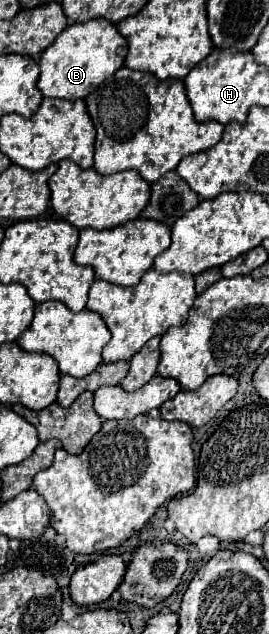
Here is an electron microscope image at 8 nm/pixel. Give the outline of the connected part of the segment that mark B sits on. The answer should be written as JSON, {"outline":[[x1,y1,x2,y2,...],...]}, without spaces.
{"outline":[[97,17,87,23,73,23,53,41,49,49,41,53,41,75,37,87,45,97,61,97,69,101,85,99,89,93,93,93,93,89,123,67,125,51,127,41,111,21]]}

